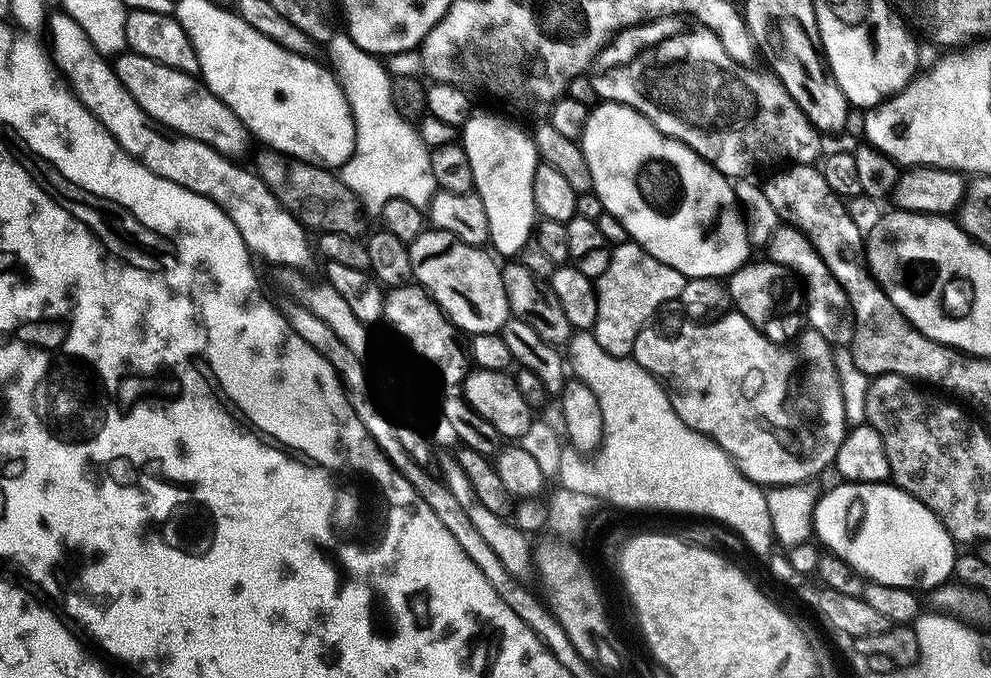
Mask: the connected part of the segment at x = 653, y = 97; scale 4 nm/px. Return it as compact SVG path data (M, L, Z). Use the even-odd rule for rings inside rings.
M703 28L702 31L696 32L696 36L680 36L680 40L668 40L668 44L662 44L661 48L654 48L652 52L648 52L648 56L640 56L640 60L636 60L636 64L632 64L632 68L620 68L620 72L616 72L616 76L600 76L600 80L592 80L592 82L596 95L601 101L625 104L638 110L659 132L675 140L680 140L686 146L693 148L702 159L710 162L723 176L729 178L747 177L750 172L748 168L754 167L756 160L760 164L776 164L772 166L815 165L822 156L822 151L820 152L821 133L817 132L816 127L806 118L806 114L802 114L798 102L794 102L794 98L790 98L786 86L782 86L782 82L777 76L773 76L768 70L759 72L754 67L756 66L739 64L734 58L728 56L720 39L709 28Z

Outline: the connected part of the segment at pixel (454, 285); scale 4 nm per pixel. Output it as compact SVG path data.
M425 230L408 244L415 283L428 291L437 306L464 334L500 332L510 318L501 265L484 253L483 247L467 244L448 232Z

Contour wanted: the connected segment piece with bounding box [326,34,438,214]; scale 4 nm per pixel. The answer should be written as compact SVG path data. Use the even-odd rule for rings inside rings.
M347 34L333 35L326 48L338 66L336 76L340 89L348 97L356 127L352 156L338 172L341 182L372 214L379 213L381 206L390 202L390 198L406 198L406 202L413 206L427 209L432 195L438 191L432 169L432 153L422 142L417 125L398 114L392 101L393 77L377 57L362 50L362 46L358 46Z

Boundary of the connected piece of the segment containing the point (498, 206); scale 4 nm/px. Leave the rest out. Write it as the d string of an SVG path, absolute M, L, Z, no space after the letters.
M478 112L464 124L460 144L466 150L473 171L473 189L486 209L491 247L508 256L504 258L519 255L531 239L537 217L533 206L533 172L540 159L535 139L504 118Z

